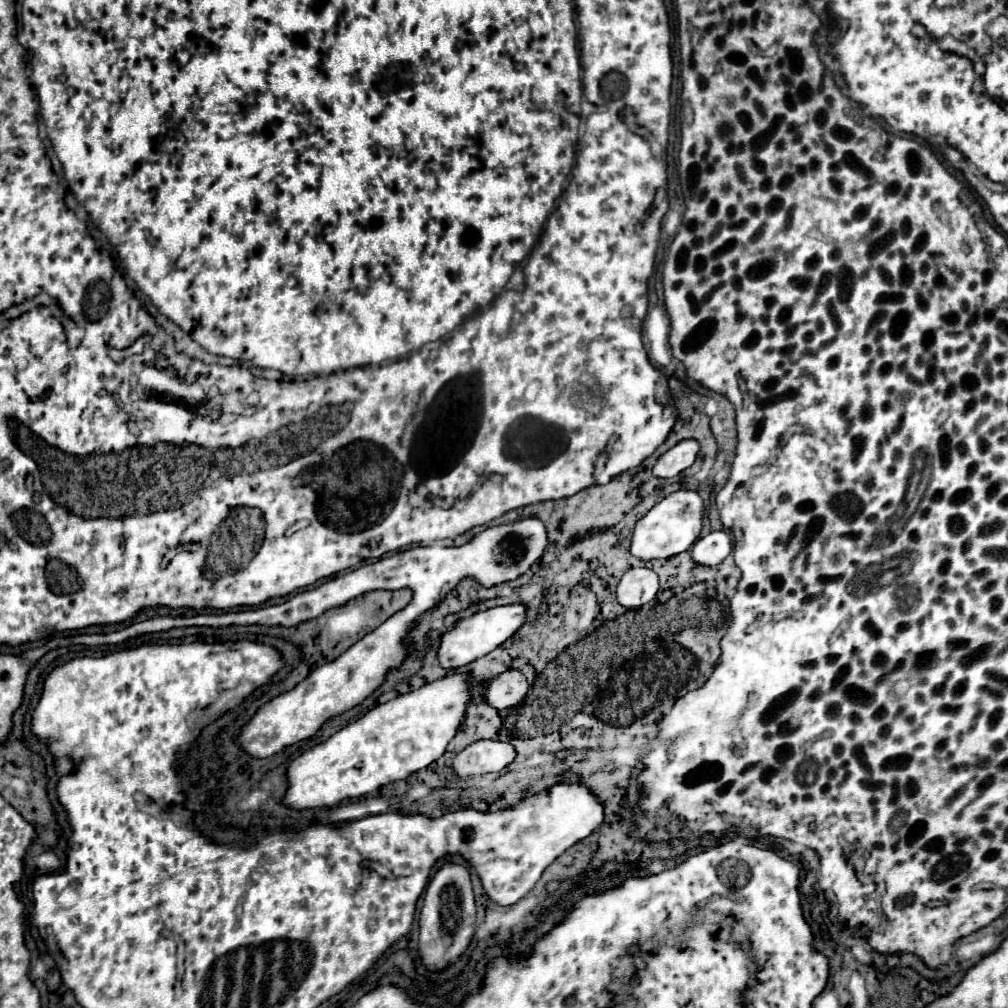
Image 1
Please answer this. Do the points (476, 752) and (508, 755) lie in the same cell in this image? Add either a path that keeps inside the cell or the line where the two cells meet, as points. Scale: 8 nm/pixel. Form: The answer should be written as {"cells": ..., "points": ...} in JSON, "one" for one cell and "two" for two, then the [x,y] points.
{"cells":"one","points":[[491,758]]}

